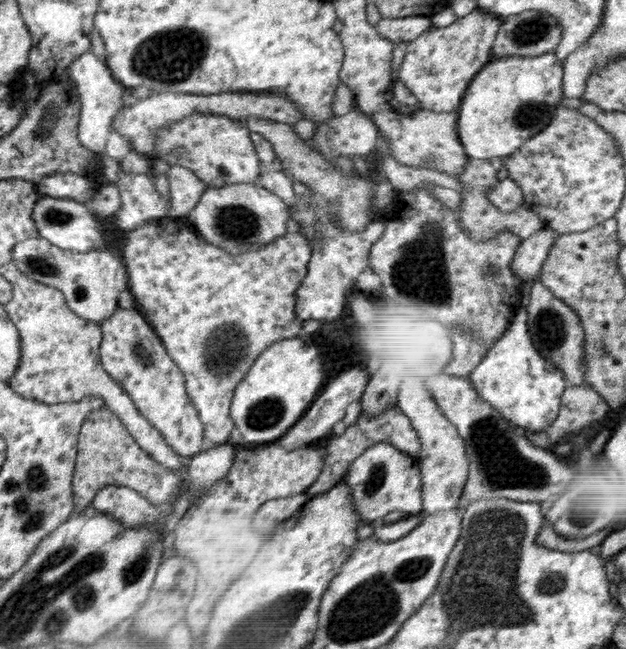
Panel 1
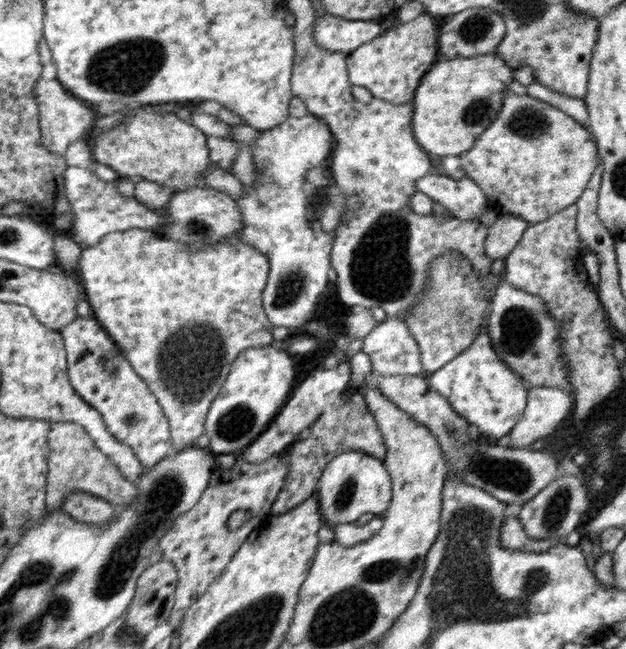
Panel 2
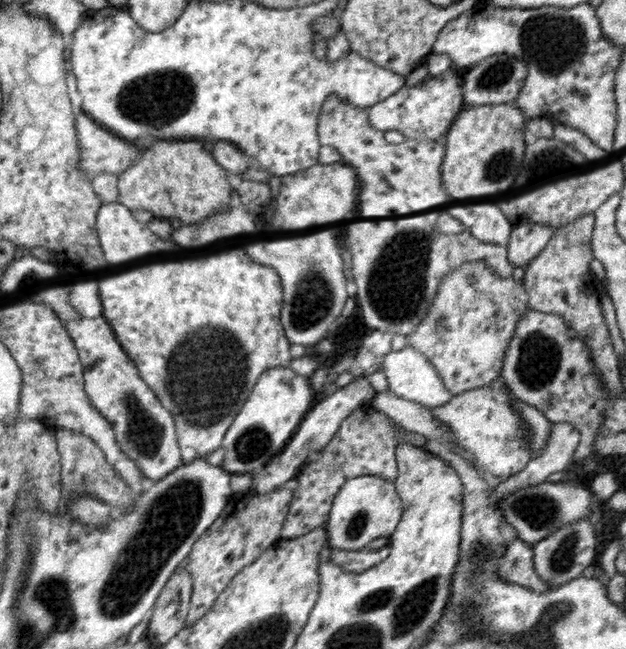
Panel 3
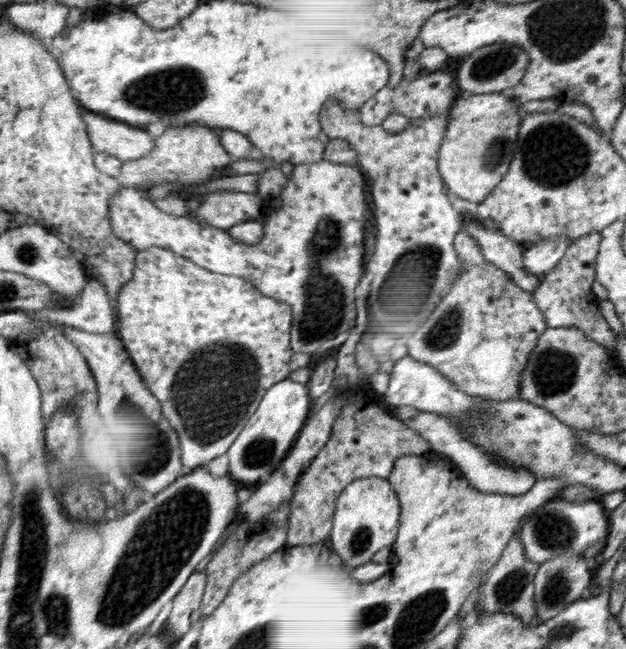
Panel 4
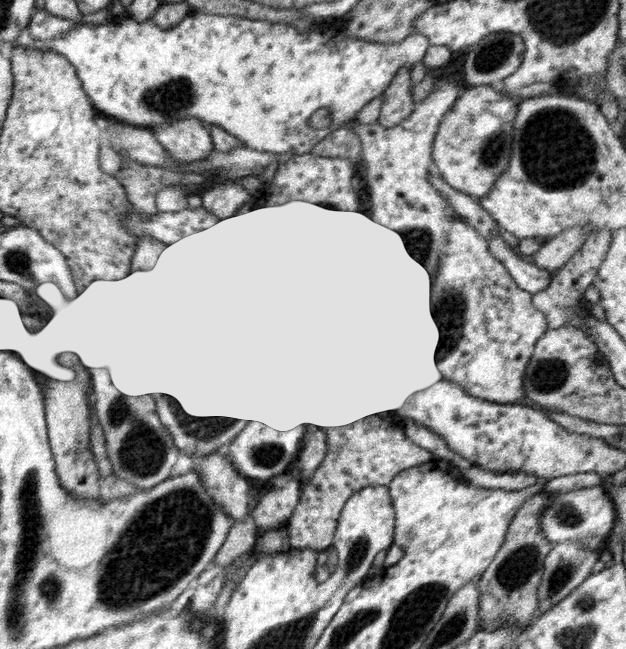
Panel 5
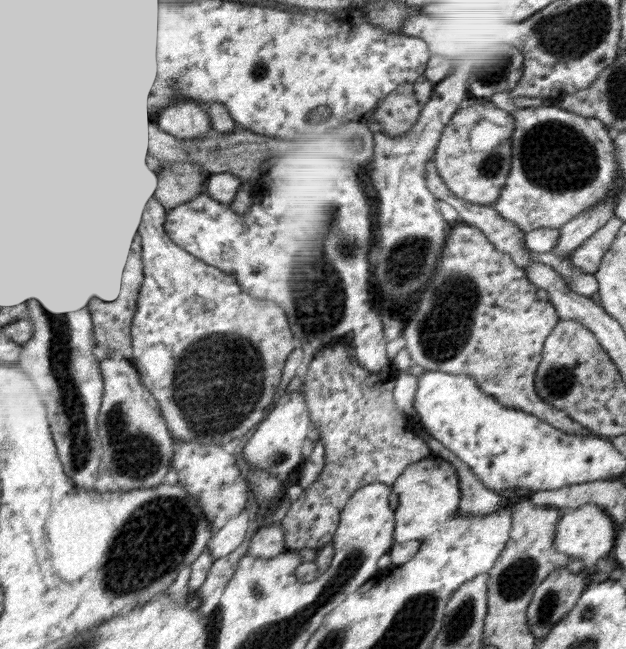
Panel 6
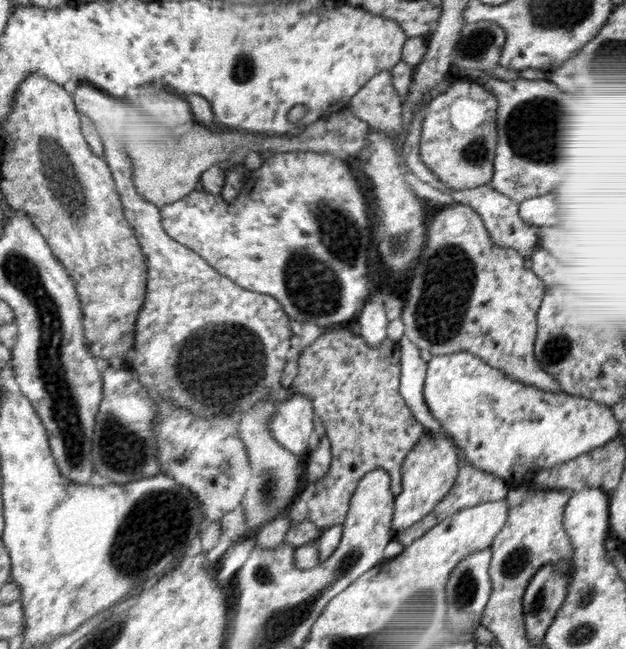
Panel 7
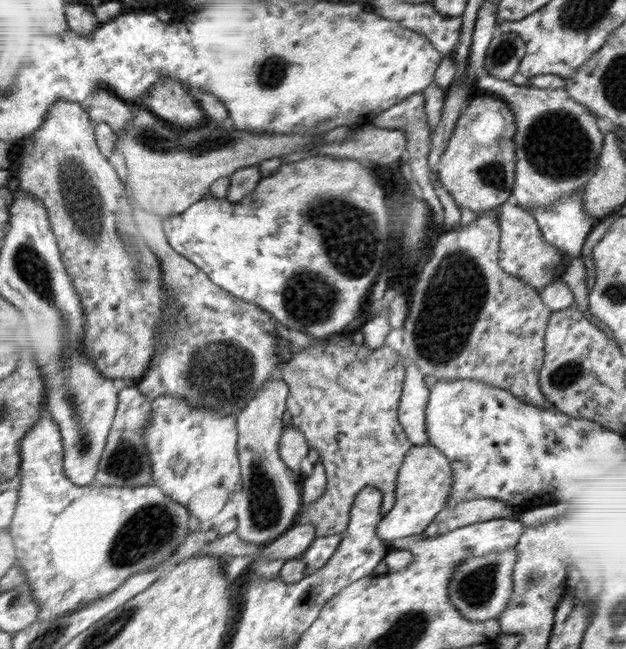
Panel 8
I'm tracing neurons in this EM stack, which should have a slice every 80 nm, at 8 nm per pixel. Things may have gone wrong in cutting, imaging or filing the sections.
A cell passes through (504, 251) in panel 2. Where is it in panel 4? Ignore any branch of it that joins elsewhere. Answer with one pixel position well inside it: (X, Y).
(539, 260)

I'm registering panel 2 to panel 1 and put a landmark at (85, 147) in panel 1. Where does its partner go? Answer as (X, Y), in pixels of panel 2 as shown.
(39, 164)

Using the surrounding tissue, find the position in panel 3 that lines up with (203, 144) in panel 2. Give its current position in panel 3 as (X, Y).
(229, 191)

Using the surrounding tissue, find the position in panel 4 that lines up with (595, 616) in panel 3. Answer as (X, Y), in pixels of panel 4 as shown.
(588, 637)

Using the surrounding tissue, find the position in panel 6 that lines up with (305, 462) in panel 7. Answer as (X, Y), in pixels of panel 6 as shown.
(299, 480)

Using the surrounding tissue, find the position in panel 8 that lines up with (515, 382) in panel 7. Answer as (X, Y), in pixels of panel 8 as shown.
(516, 407)

